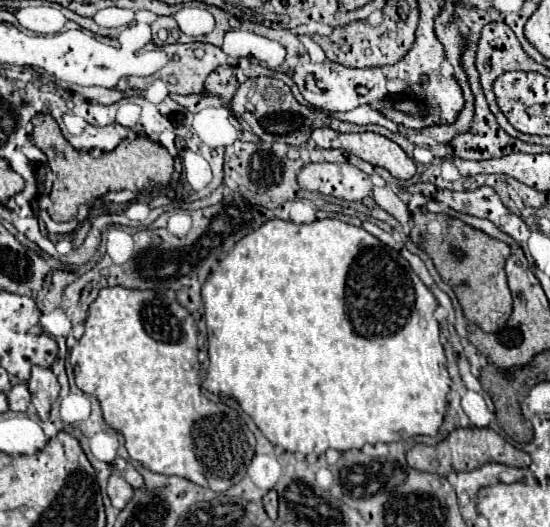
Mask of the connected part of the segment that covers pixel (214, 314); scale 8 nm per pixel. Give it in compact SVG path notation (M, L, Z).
M336 218L314 220L310 224L294 224L286 220L268 220L258 230L244 236L232 252L220 262L218 270L208 276L202 286L202 300L206 308L208 341L208 374L202 386L212 394L224 394L234 398L240 408L254 420L258 430L274 444L282 446L286 452L300 454L324 454L328 448L346 452L352 448L362 448L364 444L378 442L398 442L418 434L436 436L446 412L446 396L450 392L450 374L446 370L446 356L440 342L438 322L434 318L436 298L424 286L424 282L414 274L410 264L392 248L384 246L378 238L368 234L364 228L350 226Z

